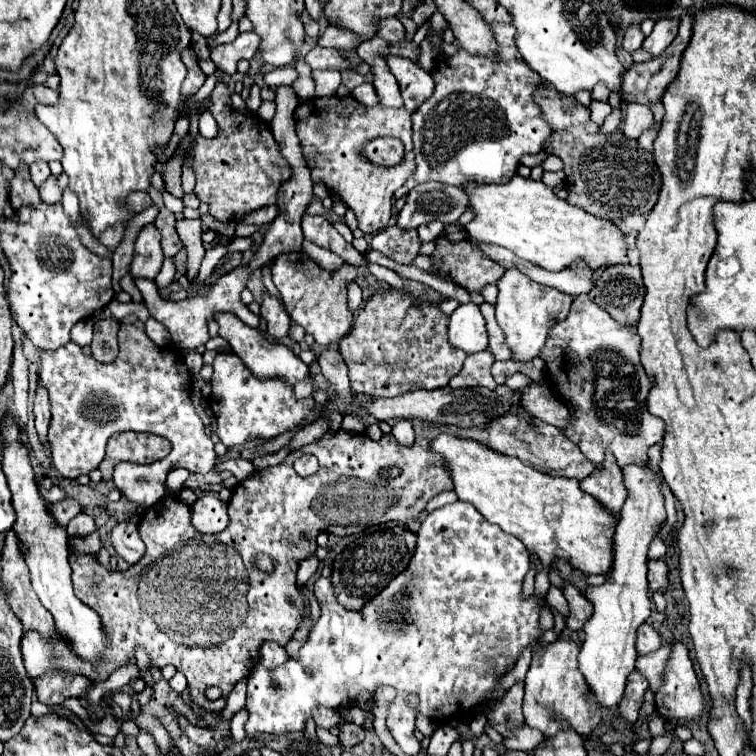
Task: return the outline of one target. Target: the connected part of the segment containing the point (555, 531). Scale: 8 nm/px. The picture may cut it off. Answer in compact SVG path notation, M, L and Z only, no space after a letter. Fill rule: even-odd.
M440 433L428 447L440 453L454 481L460 501L472 503L488 523L518 537L530 553L536 553L544 567L554 557L574 563L584 573L608 573L612 565L614 515L608 513L592 495L584 495L576 479L552 477L536 471L516 457L500 455L484 443ZM586 497L586 503L584 503Z

